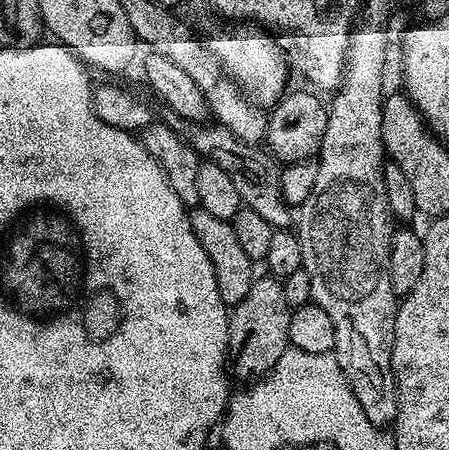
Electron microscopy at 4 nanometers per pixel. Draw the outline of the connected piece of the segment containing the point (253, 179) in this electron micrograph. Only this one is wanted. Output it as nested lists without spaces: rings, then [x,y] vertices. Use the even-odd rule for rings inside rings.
[[[165,111],[162,122],[181,138],[191,148],[209,163],[221,166],[234,181],[241,203],[254,209],[266,222],[272,224],[273,229],[291,229],[294,224],[293,209],[284,200],[282,182],[280,181],[281,165],[267,147],[260,144],[249,144],[233,136],[230,130],[217,122],[203,122],[182,118],[173,112]]]

